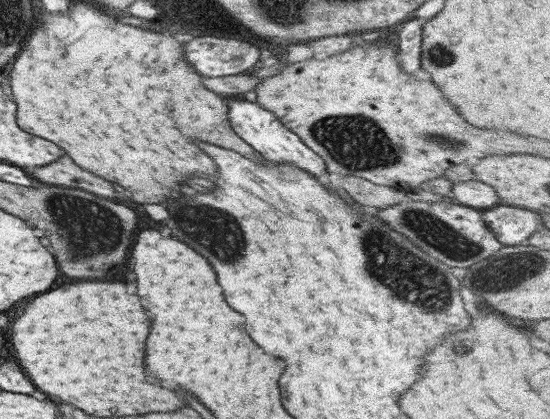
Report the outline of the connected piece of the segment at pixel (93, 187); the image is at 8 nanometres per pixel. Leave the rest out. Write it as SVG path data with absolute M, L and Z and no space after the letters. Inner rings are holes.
M60 157L58 161L44 165L44 167L23 167L23 169L34 179L46 185L62 185L62 187L72 187L72 189L84 189L94 195L102 197L116 197L116 189L112 183L96 177L90 171L80 169L70 157Z

